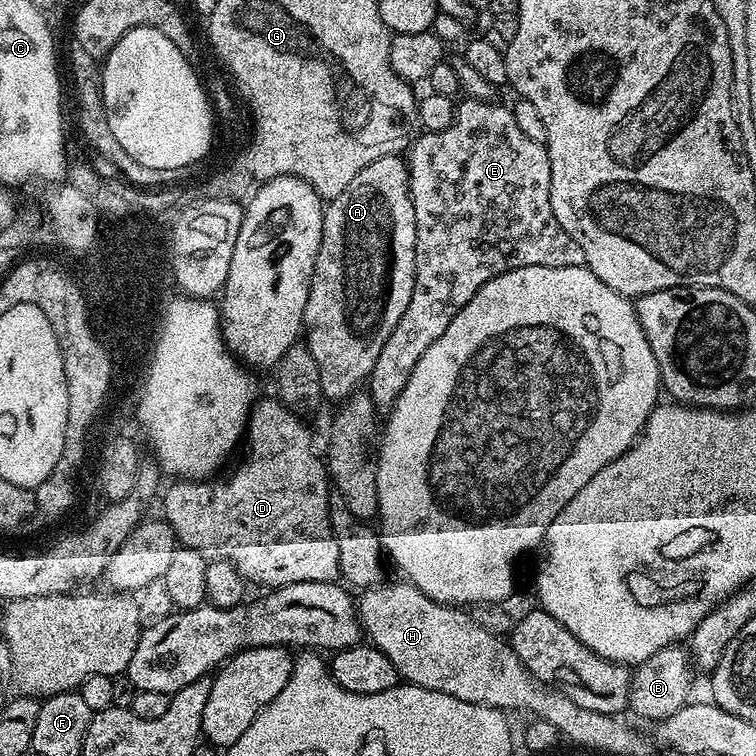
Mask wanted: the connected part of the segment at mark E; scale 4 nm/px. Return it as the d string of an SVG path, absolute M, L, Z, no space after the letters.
M461 99L456 104L454 122L450 122L450 126L446 126L446 130L421 131L406 149L408 189L412 195L414 222L416 223L416 285L414 286L414 294L410 294L410 306L406 306L406 312L402 314L402 318L398 318L398 326L394 326L390 338L386 338L386 346L382 346L382 354L378 354L378 362L374 362L374 370L366 381L366 391L376 404L377 409L391 409L398 394L402 394L402 386L406 386L414 366L418 364L418 358L422 358L422 354L426 354L426 350L430 350L434 341L442 338L442 333L445 332L446 326L450 326L454 314L458 314L458 310L462 310L462 306L466 306L470 302L470 298L474 298L474 294L478 294L478 290L482 286L486 286L486 282L490 282L495 276L501 276L510 270L518 270L526 266L578 268L584 264L582 246L578 246L578 242L574 242L574 238L570 238L570 234L566 234L566 230L562 230L562 226L558 226L558 218L554 218L554 210L550 206L550 158L547 147L544 144L534 142L527 134L522 134L518 122L514 122L511 107L505 106L503 108L502 105L496 103L492 100Z

